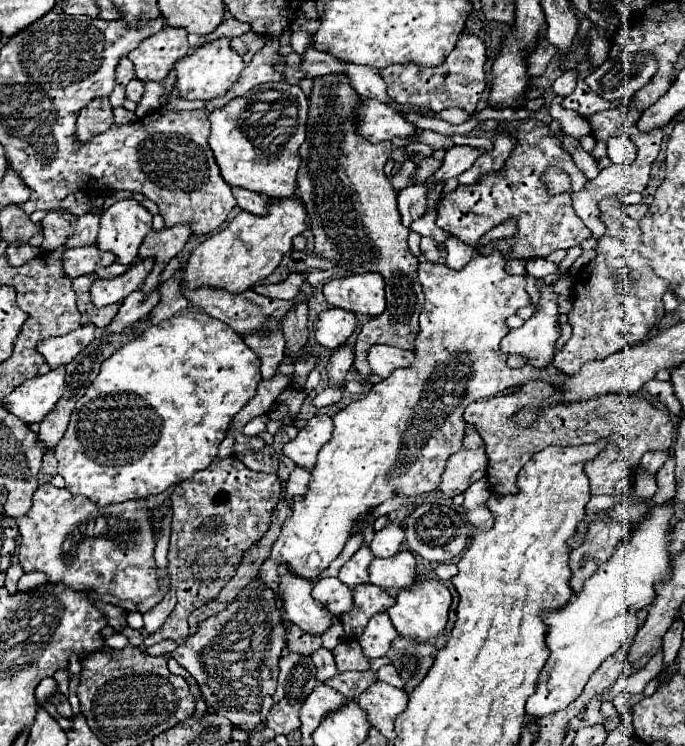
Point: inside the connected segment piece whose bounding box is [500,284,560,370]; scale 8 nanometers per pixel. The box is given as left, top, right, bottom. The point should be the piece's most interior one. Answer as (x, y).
(535, 341)

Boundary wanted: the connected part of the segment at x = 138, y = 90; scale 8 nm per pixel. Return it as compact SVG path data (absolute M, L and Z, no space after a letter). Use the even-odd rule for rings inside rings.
M136 78L126 86L126 98L130 98L132 102L140 102L144 94L144 82L138 82Z

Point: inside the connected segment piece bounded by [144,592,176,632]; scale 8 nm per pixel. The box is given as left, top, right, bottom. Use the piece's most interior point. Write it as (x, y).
(155, 618)

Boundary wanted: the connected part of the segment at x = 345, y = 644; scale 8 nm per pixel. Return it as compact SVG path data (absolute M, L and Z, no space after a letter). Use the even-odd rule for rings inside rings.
M342 640L334 650L334 660L338 666L338 672L348 672L348 670L368 670L370 660L362 654L362 648L358 646L356 640Z

